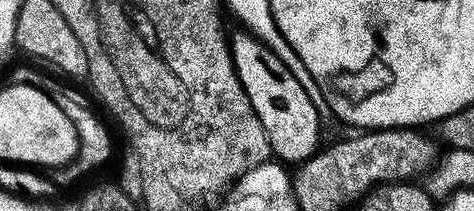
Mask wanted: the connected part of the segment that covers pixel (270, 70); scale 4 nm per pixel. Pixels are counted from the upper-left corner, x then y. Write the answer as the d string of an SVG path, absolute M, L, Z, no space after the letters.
M245 31L229 38L230 54L236 67L236 75L252 103L252 111L264 127L270 152L279 162L301 163L319 152L318 140L322 137L322 121L318 118L316 101L309 97L308 91L300 87L300 82L292 76L292 71L272 55L272 51L257 37Z

